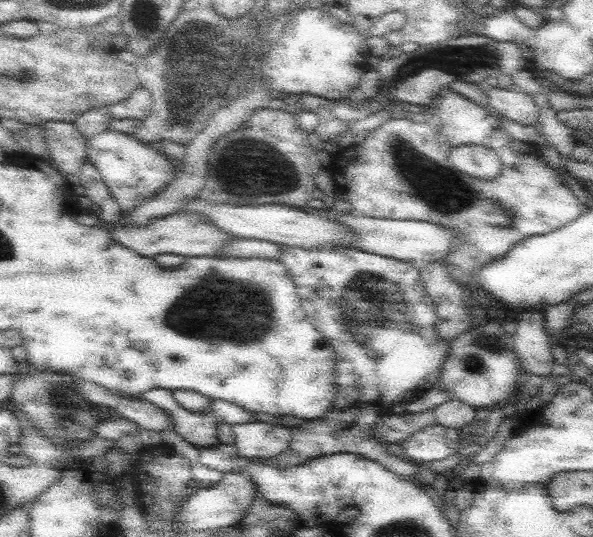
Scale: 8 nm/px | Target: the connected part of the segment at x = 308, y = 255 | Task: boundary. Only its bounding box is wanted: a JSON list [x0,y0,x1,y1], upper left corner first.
[266,246,452,505]

